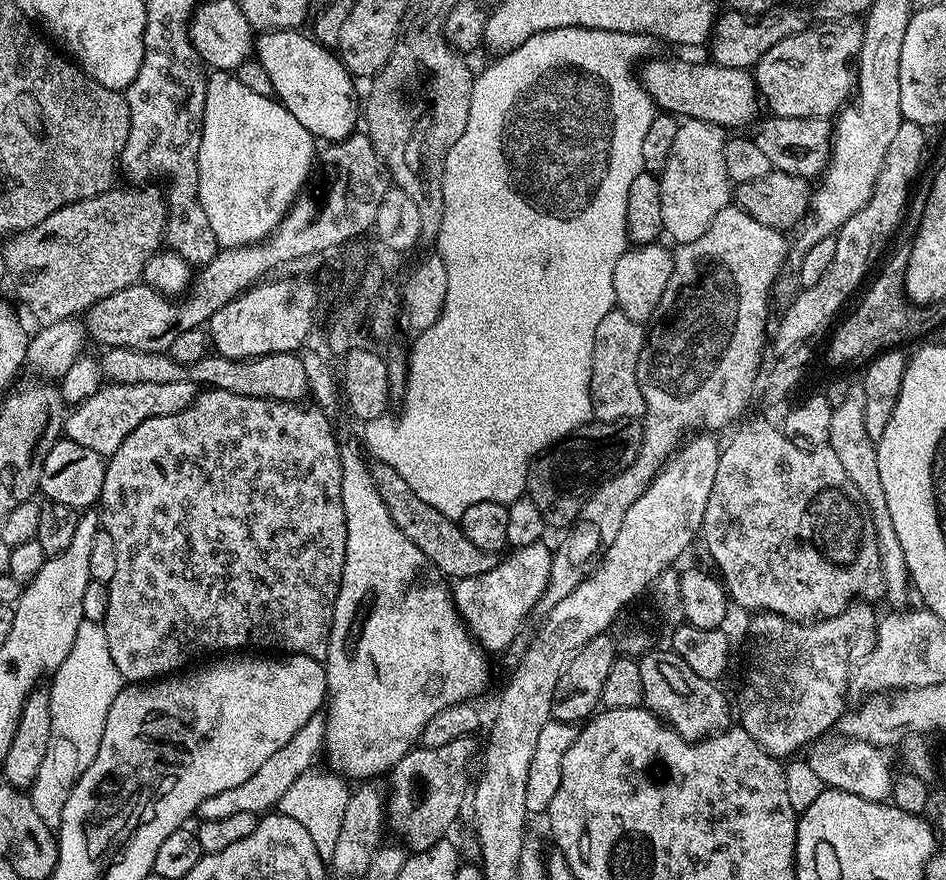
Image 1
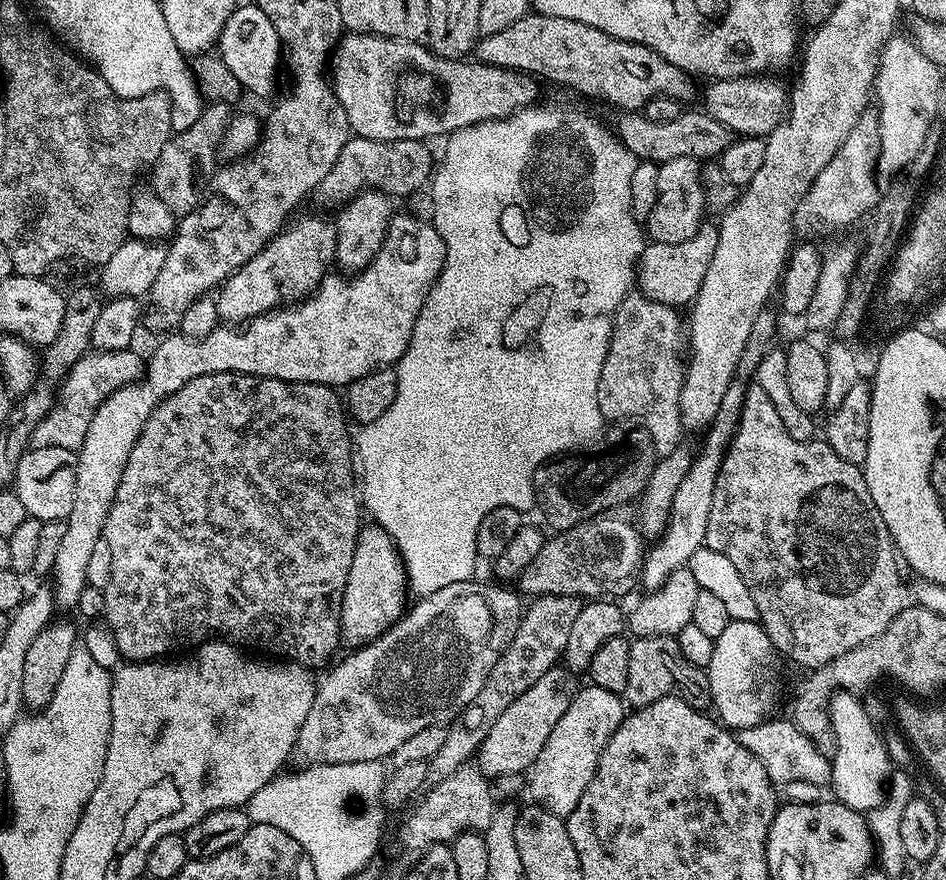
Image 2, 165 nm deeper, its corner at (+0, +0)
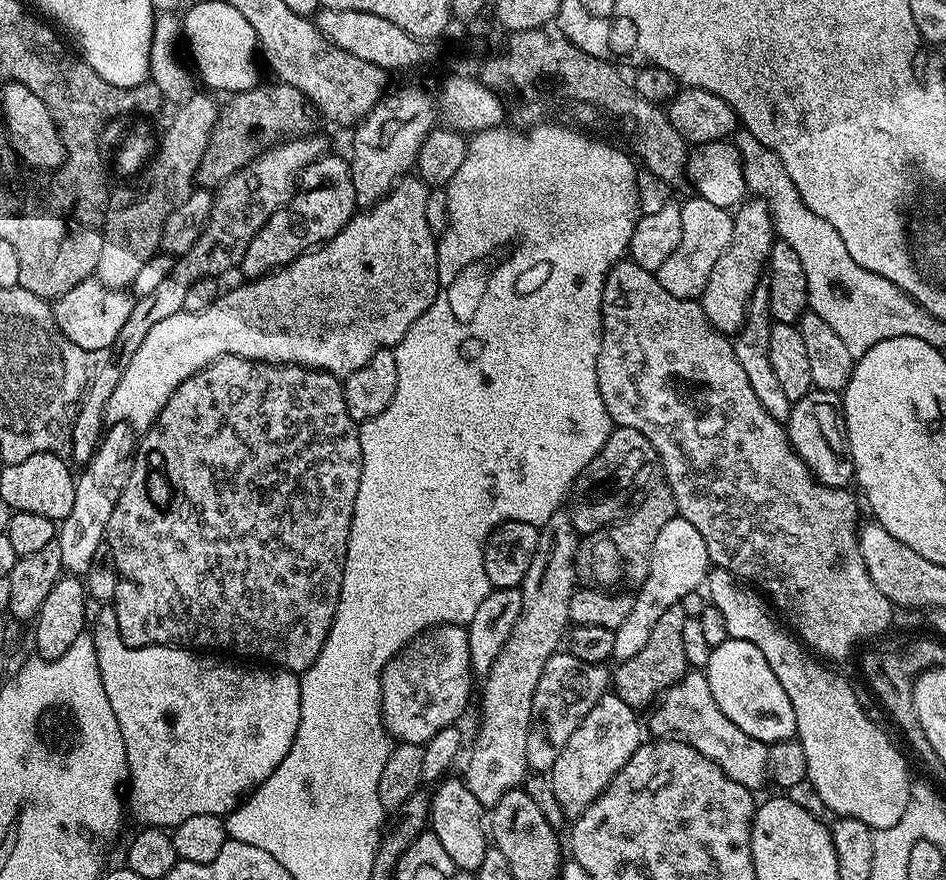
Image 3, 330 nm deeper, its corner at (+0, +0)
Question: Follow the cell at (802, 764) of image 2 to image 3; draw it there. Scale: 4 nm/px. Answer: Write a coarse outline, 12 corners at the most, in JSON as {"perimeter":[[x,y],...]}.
{"perimeter":[[703,671],[685,672],[646,720],[759,790],[769,745],[718,710]]}

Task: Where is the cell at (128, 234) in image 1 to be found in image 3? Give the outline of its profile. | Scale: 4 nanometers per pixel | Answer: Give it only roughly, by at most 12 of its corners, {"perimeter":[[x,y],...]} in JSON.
{"perimeter":[[279,82],[227,97],[196,171],[215,189],[314,112]]}

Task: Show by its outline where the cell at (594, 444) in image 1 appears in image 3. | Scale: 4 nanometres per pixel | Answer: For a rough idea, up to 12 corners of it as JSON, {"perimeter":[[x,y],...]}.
{"perimeter":[[613,427],[576,475],[577,533],[619,525],[661,476],[660,455]]}

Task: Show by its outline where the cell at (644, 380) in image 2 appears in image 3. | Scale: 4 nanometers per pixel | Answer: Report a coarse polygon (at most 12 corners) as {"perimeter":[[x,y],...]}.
{"perimeter":[[625,258],[600,401],[817,657],[883,637],[860,508],[699,299]]}

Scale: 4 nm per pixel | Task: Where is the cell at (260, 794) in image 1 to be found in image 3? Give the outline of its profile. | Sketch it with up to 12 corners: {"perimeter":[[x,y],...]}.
{"perimeter":[[467,627],[415,637],[380,675],[389,737],[424,746],[472,696]]}

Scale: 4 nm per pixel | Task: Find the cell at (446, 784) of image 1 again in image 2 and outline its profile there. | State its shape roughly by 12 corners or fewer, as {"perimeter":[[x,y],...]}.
{"perimeter":[[546,670],[490,726],[483,776],[524,774],[576,697],[578,676]]}

